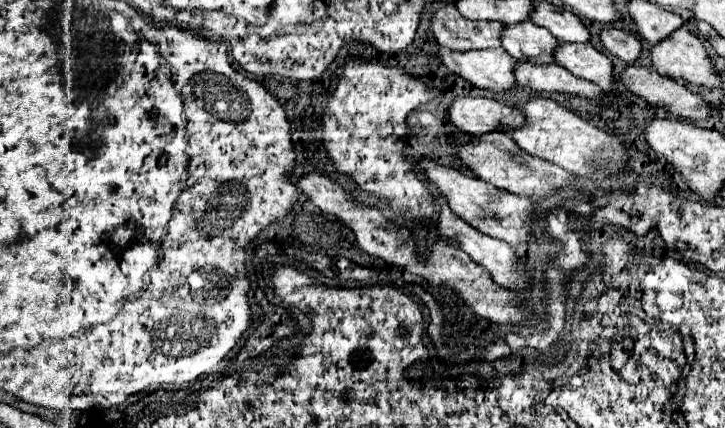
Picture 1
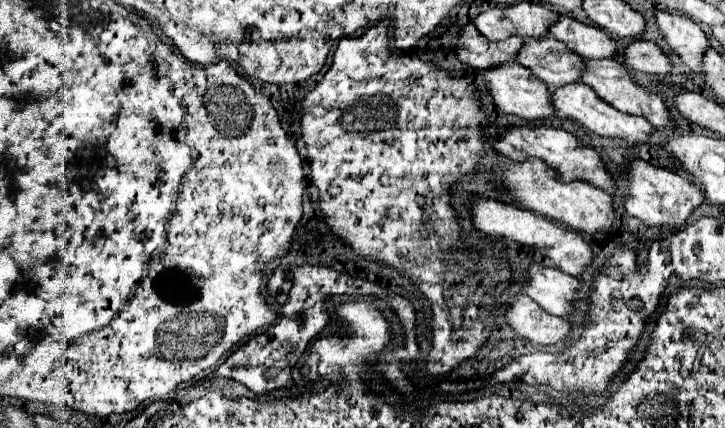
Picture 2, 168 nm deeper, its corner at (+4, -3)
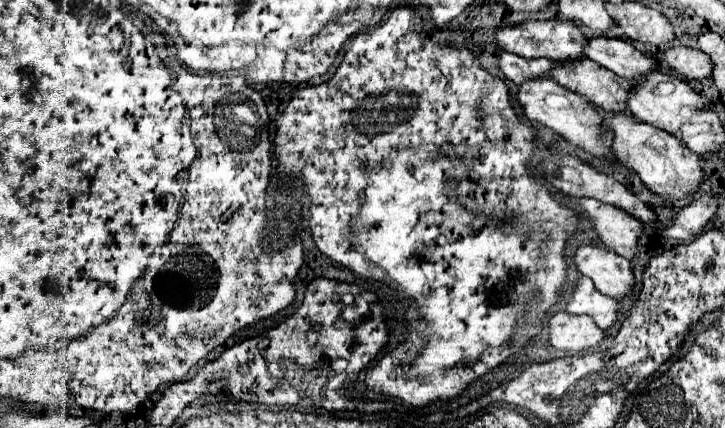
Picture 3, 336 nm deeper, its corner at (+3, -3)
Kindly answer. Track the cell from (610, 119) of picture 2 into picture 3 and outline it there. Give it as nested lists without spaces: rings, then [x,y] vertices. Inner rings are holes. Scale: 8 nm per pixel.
[[[594,108],[594,110],[600,110],[602,134],[606,130],[614,134],[610,146],[612,154],[618,158],[618,162],[624,168],[634,170],[652,192],[668,198],[684,198],[698,186],[698,182],[704,176],[700,168],[700,158],[694,152],[690,152],[690,148],[686,150],[682,140],[646,122],[638,122],[638,118],[632,114],[602,112],[602,108]]]

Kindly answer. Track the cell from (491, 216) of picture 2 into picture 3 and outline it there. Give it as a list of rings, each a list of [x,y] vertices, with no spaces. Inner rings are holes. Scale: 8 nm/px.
[[[580,244],[574,248],[572,258],[578,272],[592,278],[598,292],[612,298],[624,298],[632,290],[634,276],[630,262],[624,256],[608,248]]]

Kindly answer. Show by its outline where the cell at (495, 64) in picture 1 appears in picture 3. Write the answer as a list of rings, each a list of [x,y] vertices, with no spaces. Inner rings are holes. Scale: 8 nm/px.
[[[534,78],[534,80],[524,80],[524,84],[516,92],[516,100],[518,100],[518,106],[520,106],[522,114],[530,122],[540,122],[540,124],[552,128],[554,132],[558,132],[566,140],[570,140],[576,146],[590,152],[592,156],[614,158],[612,152],[610,152],[610,138],[612,136],[608,134],[608,136],[598,140],[598,134],[600,134],[598,132],[598,120],[600,120],[598,112],[594,112],[590,108],[590,104],[586,104],[586,100],[582,96],[578,96],[576,92],[570,92],[570,90],[562,88],[552,78]]]

